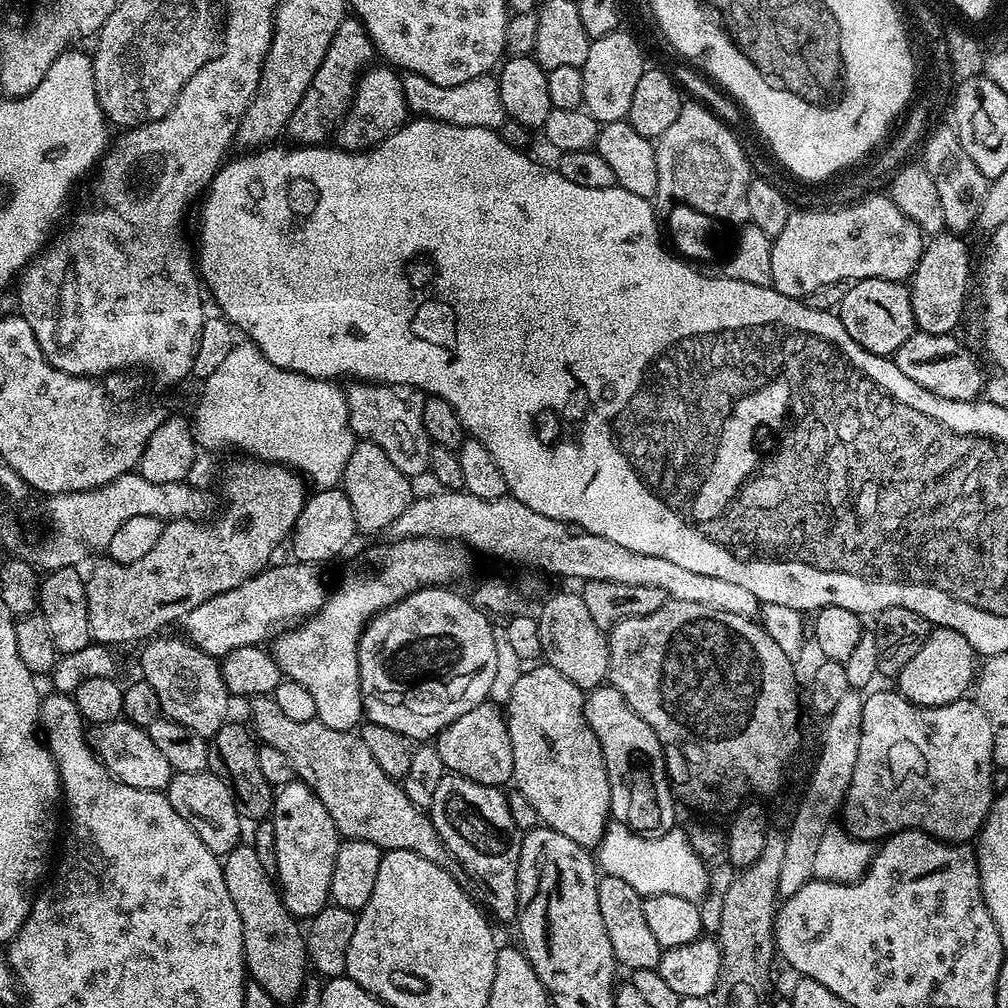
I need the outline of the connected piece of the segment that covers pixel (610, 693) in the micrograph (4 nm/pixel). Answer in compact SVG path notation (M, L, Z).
M611 686L591 689L584 702L584 717L602 746L606 774L610 778L610 816L613 821L624 823L632 832L646 839L658 838L673 831L677 801L668 778L666 749L634 710Z

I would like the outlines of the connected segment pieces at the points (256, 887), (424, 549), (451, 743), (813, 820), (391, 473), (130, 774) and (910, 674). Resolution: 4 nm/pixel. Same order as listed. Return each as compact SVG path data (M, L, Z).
M241 842L233 852L223 857L226 890L230 890L230 902L234 902L234 910L238 910L238 918L242 918L242 942L244 943L244 967L251 983L260 984L270 998L274 998L277 1005L291 1005L303 990L306 977L310 972L310 961L306 947L306 936L302 931L302 924L297 917L286 910L284 899L280 897L277 881L270 875L269 869L262 862L258 862L258 854L251 843Z
M407 536L391 543L385 552L380 548L370 549L364 561L354 565L333 592L331 589L315 616L277 635L270 648L281 673L313 696L316 719L330 726L330 730L353 731L364 716L356 655L365 624L419 588L452 586L455 580L472 572L473 549L459 540Z
M485 702L474 706L474 710L466 710L462 718L450 722L441 732L434 737L434 747L438 750L438 758L442 758L445 769L457 776L465 776L474 782L488 784L492 788L500 788L504 783L513 779L514 750L510 746L510 734L508 733L508 721L501 705L493 702Z
M849 690L823 723L825 726L814 770L810 774L790 828L785 835L786 850L783 851L781 872L778 874L778 890L781 897L798 894L798 890L802 890L802 886L806 886L809 880L813 879L815 855L822 834L831 827L835 814L837 817L841 811L850 781L854 776L861 738L863 705L863 695L859 691Z
M360 440L353 448L350 458L346 462L346 470L342 487L344 493L350 498L350 506L354 506L354 518L357 529L364 532L380 532L391 529L392 523L412 505L413 481L390 462L386 450L369 440Z
M126 719L111 720L108 724L93 724L87 729L88 744L92 752L106 766L115 780L147 792L164 792L172 780L172 767L158 746L150 742L147 731Z
M933 627L918 654L914 655L914 658L910 659L910 662L894 677L894 684L900 695L906 697L911 704L917 704L920 708L937 708L955 700L965 699L973 687L977 671L976 651L970 646L970 642L966 642L966 638L962 638L962 634L958 634L958 630Z

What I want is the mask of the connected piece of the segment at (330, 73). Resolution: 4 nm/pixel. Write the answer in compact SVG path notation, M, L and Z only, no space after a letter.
M346 18L334 30L334 38L330 38L330 46L326 50L326 58L322 58L322 66L314 74L310 86L306 86L306 94L302 94L302 102L298 102L294 114L290 114L290 122L286 136L296 146L320 146L324 140L333 135L344 123L352 99L356 93L356 83L362 73L373 63L374 49L372 40L364 24L355 18Z

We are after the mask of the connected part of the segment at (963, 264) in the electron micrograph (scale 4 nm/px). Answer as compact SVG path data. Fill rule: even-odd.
M945 230L937 232L924 245L924 252L910 277L910 306L914 306L914 322L919 331L926 334L953 335L964 316L964 303L968 300L968 283L974 280L974 260L968 253L968 244L964 236L955 231Z

